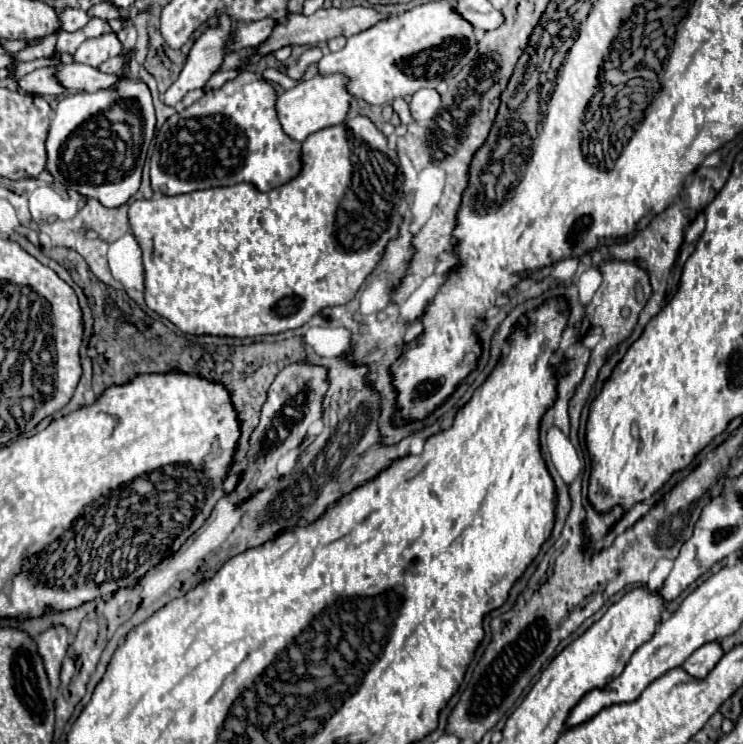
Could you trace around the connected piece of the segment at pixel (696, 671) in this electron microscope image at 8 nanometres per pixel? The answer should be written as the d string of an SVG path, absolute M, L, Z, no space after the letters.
M707 642L699 650L695 650L685 660L685 664L681 668L685 672L689 672L691 676L695 676L695 678L703 678L703 676L707 676L715 668L715 664L721 660L721 656L723 656L721 644L719 642Z

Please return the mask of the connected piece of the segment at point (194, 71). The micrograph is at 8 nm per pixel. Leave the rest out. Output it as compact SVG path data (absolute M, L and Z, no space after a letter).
M235 24L229 32L223 32L219 26L209 28L205 34L201 34L199 40L195 40L179 78L165 92L165 106L175 106L189 90L205 86L205 82L217 72L221 60L225 58L223 44L227 44L227 36L231 36L235 28Z

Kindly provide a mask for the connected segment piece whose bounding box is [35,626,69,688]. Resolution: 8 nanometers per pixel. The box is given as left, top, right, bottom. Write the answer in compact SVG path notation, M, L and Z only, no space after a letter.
M55 626L45 632L41 632L37 638L37 648L39 654L43 656L45 670L49 674L49 682L53 688L59 686L59 672L61 672L61 662L65 658L67 646L69 646L69 630L65 626Z

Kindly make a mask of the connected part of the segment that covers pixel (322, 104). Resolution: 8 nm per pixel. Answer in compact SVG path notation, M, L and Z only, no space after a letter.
M315 74L311 80L299 82L295 88L279 94L277 114L279 114L279 122L285 130L285 134L291 136L293 140L303 142L309 134L313 134L321 128L341 124L347 118L349 106L353 100L353 94L347 90L347 82L349 80L345 74L329 74L329 76Z

